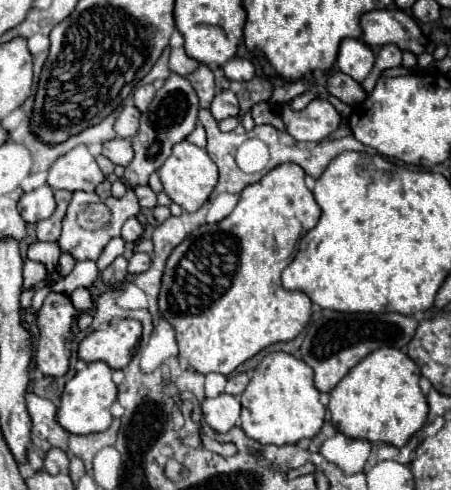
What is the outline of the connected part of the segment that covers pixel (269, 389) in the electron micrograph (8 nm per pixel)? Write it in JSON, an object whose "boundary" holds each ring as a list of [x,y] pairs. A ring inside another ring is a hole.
{"boundary":[[[268,353],[254,369],[240,401],[240,427],[250,439],[262,445],[288,445],[300,439],[312,439],[324,423],[326,407],[320,403],[320,391],[314,387],[312,367],[288,353]]]}

